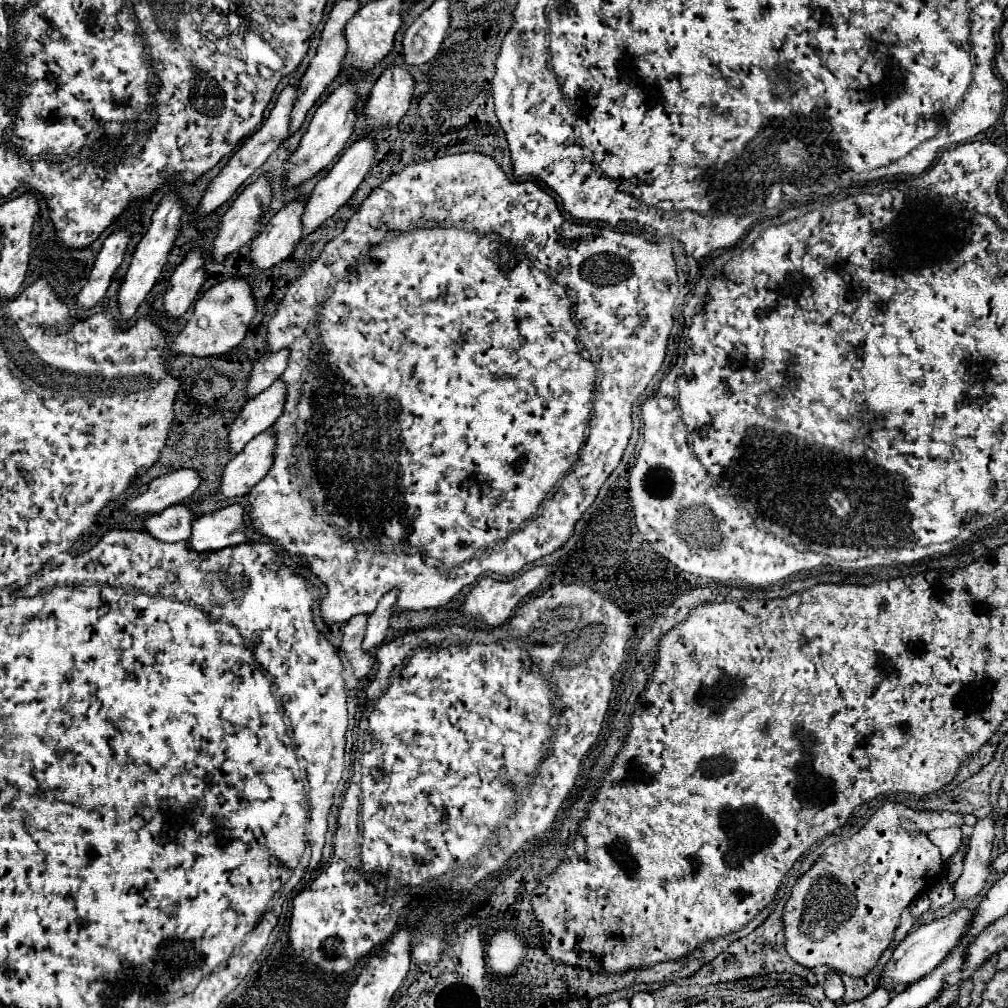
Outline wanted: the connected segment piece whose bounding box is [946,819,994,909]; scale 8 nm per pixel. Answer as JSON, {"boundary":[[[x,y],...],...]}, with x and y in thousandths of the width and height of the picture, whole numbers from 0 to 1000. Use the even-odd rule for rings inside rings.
{"boundary":[[[976,813],[966,818],[962,842],[956,852],[956,866],[944,878],[946,894],[938,902],[944,902],[952,896],[960,896],[962,892],[970,890],[976,884],[978,876],[982,874],[982,868],[984,868],[982,844],[984,844],[984,832],[986,832],[984,818],[986,818],[984,813]]]}

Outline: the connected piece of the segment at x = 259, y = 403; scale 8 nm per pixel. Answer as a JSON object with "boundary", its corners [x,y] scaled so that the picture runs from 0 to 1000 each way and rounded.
{"boundary":[[[274,376],[264,388],[250,394],[228,424],[228,445],[232,449],[238,449],[250,434],[270,424],[282,408],[282,400],[284,382],[280,376]]]}

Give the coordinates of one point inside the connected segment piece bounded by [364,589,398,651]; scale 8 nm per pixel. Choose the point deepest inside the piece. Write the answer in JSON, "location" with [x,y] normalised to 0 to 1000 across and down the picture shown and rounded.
{"location":[376,617]}

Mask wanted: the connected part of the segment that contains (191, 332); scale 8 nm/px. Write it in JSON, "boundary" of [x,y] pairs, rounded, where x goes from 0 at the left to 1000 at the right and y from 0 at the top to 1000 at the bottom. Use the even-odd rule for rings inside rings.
{"boundary":[[[226,275],[224,279],[208,285],[192,303],[192,314],[173,336],[171,348],[181,352],[220,352],[230,348],[246,330],[248,318],[254,313],[254,297],[250,281],[244,275]]]}

